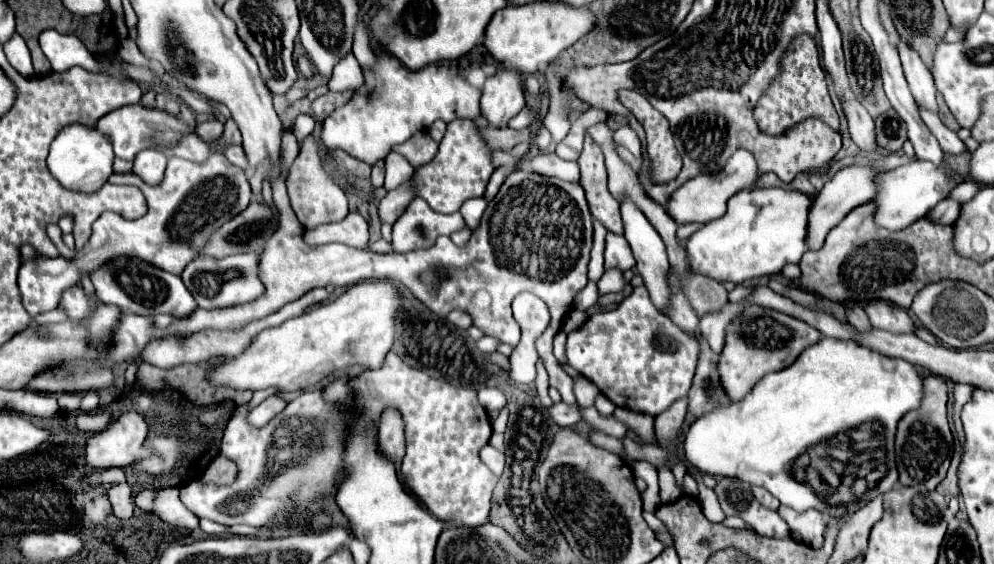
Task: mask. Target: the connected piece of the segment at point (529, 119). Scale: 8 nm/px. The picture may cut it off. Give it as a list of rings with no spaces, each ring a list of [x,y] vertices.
[[[522,108],[522,112],[516,116],[516,118],[512,118],[512,120],[509,121],[508,127],[514,128],[514,130],[518,130],[520,126],[530,126],[532,122],[534,122],[536,118],[534,118],[534,112],[532,112],[532,108]]]

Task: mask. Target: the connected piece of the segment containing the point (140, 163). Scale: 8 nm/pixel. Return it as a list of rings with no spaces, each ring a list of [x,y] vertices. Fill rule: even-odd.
[[[144,150],[136,156],[132,172],[138,174],[146,184],[160,184],[166,170],[166,156],[158,150]]]

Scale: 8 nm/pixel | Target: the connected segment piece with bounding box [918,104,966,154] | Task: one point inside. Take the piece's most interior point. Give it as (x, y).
(951, 144)

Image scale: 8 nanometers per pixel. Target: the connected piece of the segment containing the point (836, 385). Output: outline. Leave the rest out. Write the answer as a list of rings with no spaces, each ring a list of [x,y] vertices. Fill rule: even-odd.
[[[826,338],[808,346],[798,360],[780,370],[764,376],[756,384],[756,388],[740,402],[730,406],[720,406],[714,412],[698,418],[684,440],[684,460],[698,468],[704,474],[712,474],[718,478],[738,478],[748,484],[764,486],[772,496],[780,500],[780,504],[796,508],[796,510],[826,510],[836,506],[836,514],[844,514],[848,502],[852,500],[852,512],[856,512],[864,502],[888,492],[898,482],[898,470],[894,460],[894,436],[900,418],[910,412],[912,408],[920,406],[922,400],[922,376],[918,368],[900,358],[888,358],[876,350],[866,346],[858,346],[854,340],[836,340]],[[820,442],[830,444],[834,448],[834,456],[846,464],[844,476],[858,476],[858,482],[840,482],[838,490],[830,498],[818,496],[810,486],[798,482],[790,472],[788,466],[804,454],[810,446]],[[862,470],[870,470],[868,476],[862,476]]]

